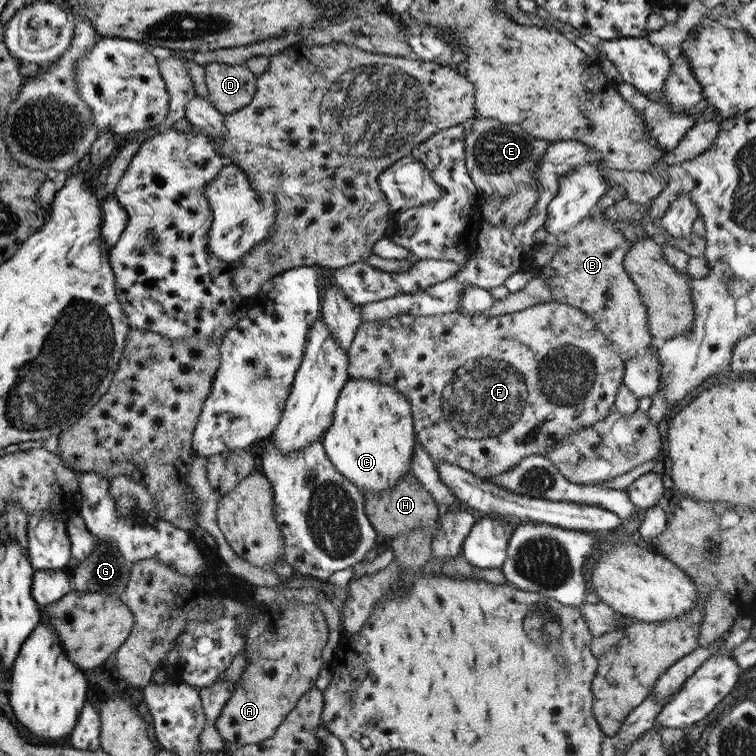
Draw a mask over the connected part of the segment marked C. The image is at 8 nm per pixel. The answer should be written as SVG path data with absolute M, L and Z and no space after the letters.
M348 378L337 396L333 420L320 444L333 468L351 484L355 484L361 493L377 494L381 490L391 490L401 476L410 472L411 454L413 454L413 447L416 446L409 404L392 387L382 383Z

